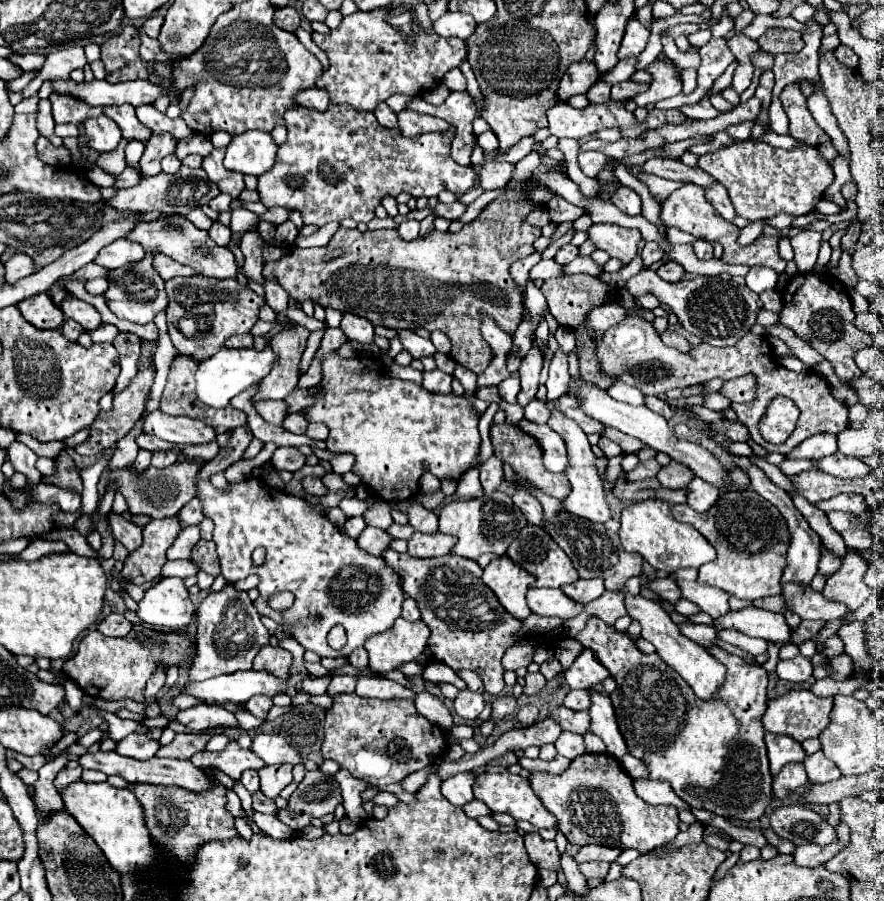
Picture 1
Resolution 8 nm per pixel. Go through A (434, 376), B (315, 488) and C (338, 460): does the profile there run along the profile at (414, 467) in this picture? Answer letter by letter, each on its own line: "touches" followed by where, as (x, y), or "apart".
A: touches (434, 392)
B: apart
C: touches (344, 453)

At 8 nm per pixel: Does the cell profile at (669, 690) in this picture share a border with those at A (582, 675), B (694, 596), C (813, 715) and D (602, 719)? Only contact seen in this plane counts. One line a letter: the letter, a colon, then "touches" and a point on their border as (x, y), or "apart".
A: touches (598, 661)
B: apart
C: touches (762, 715)
D: touches (617, 724)

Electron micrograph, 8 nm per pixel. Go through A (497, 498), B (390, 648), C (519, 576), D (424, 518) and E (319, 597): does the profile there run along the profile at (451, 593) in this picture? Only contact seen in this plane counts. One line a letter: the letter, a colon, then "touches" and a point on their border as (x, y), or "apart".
A: touches (463, 557)
B: touches (429, 629)
C: touches (497, 598)
D: apart
E: touches (396, 572)

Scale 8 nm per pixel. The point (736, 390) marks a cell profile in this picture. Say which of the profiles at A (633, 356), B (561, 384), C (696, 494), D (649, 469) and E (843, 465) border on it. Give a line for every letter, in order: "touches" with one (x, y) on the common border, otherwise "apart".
A: touches (754, 391)
B: apart
C: apart
D: apart
E: apart

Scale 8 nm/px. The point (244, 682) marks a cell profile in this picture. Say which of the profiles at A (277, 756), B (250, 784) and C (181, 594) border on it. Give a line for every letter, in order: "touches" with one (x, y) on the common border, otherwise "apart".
A: apart
B: apart
C: apart

